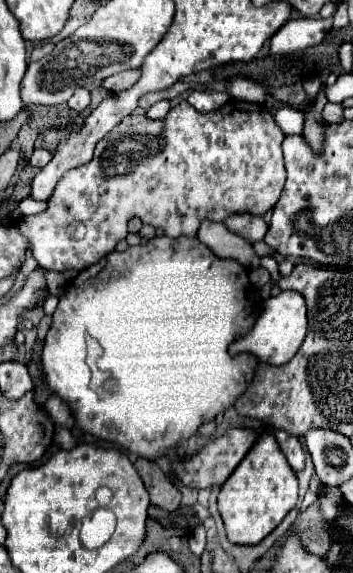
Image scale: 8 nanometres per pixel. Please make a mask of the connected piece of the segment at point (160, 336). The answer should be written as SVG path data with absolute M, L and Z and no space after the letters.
M156 237L148 241L146 245L128 247L124 253L112 251L110 255L102 257L96 265L90 265L84 271L80 271L80 275L68 287L68 293L60 297L60 303L54 313L54 321L46 335L44 351L42 351L42 367L46 371L48 385L56 391L58 397L70 405L70 409L74 411L76 423L83 432L118 443L142 458L154 459L154 457L164 455L172 445L192 437L202 423L214 419L218 413L234 405L238 393L242 393L242 389L246 389L246 383L250 383L250 377L254 377L254 369L258 365L256 357L248 353L232 357L228 353L228 345L234 339L242 337L254 325L258 317L258 311L252 307L252 303L246 297L246 283L250 283L248 273L238 261L218 259L202 241L198 241L198 237L178 237L178 239Z

